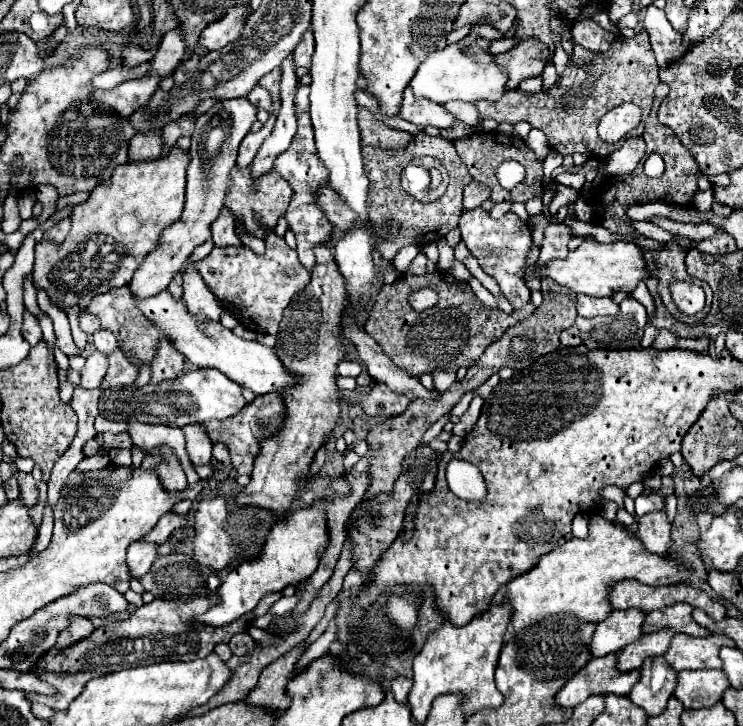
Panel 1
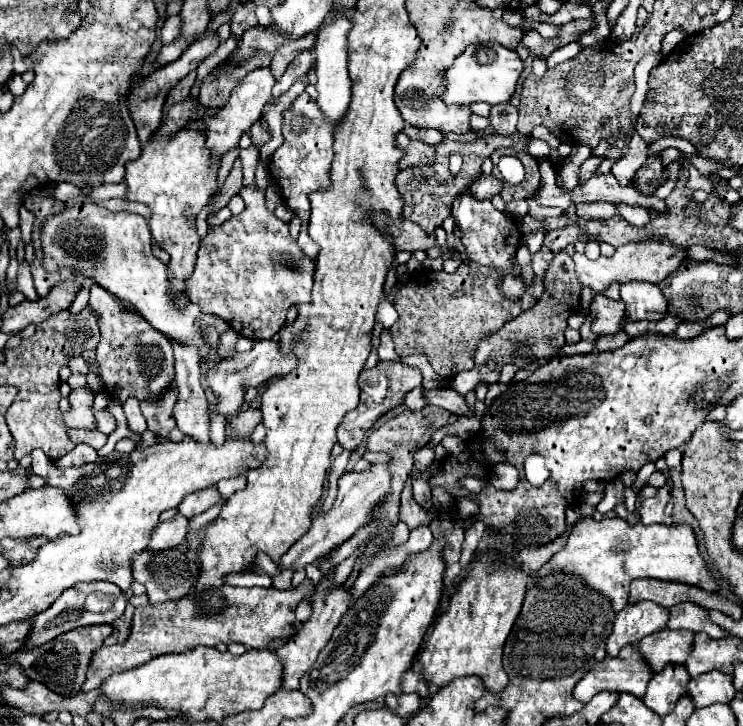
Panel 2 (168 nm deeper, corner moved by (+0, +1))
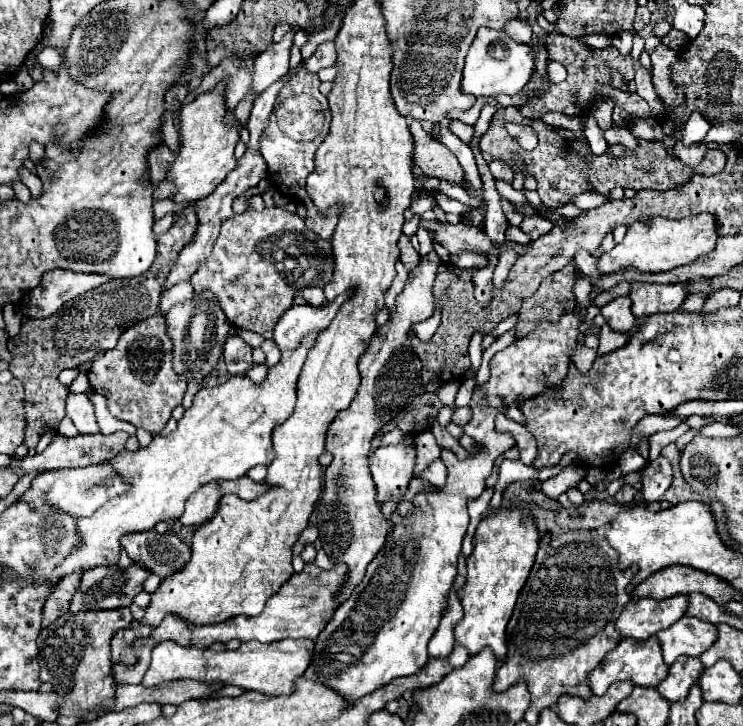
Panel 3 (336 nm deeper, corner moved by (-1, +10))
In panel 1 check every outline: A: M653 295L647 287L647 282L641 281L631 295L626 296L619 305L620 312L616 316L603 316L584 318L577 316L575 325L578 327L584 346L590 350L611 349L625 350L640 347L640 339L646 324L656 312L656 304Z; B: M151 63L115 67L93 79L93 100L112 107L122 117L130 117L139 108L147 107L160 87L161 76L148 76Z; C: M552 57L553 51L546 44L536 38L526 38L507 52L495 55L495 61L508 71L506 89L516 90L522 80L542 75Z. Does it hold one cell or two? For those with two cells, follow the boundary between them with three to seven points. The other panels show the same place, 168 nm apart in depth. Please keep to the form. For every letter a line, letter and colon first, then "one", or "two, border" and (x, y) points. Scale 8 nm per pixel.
A: two, border (631, 294), (645, 309), (648, 319)
B: two, border (146, 75), (126, 80), (113, 88), (95, 89)
C: one

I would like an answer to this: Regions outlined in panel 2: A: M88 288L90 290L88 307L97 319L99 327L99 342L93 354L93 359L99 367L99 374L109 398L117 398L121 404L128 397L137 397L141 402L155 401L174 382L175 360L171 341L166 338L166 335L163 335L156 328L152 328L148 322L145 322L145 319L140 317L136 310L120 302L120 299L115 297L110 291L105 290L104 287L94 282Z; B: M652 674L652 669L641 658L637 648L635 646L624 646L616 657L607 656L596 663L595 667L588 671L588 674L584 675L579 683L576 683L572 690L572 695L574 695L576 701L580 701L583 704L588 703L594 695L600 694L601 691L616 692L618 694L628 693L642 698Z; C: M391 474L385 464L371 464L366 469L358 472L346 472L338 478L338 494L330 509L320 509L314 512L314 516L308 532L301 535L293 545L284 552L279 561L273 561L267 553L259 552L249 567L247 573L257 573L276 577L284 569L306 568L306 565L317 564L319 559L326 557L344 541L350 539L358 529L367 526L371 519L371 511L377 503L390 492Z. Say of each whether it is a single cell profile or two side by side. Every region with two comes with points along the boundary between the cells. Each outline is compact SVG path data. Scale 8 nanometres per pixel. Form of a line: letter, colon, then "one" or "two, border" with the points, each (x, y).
A: one
B: one
C: one

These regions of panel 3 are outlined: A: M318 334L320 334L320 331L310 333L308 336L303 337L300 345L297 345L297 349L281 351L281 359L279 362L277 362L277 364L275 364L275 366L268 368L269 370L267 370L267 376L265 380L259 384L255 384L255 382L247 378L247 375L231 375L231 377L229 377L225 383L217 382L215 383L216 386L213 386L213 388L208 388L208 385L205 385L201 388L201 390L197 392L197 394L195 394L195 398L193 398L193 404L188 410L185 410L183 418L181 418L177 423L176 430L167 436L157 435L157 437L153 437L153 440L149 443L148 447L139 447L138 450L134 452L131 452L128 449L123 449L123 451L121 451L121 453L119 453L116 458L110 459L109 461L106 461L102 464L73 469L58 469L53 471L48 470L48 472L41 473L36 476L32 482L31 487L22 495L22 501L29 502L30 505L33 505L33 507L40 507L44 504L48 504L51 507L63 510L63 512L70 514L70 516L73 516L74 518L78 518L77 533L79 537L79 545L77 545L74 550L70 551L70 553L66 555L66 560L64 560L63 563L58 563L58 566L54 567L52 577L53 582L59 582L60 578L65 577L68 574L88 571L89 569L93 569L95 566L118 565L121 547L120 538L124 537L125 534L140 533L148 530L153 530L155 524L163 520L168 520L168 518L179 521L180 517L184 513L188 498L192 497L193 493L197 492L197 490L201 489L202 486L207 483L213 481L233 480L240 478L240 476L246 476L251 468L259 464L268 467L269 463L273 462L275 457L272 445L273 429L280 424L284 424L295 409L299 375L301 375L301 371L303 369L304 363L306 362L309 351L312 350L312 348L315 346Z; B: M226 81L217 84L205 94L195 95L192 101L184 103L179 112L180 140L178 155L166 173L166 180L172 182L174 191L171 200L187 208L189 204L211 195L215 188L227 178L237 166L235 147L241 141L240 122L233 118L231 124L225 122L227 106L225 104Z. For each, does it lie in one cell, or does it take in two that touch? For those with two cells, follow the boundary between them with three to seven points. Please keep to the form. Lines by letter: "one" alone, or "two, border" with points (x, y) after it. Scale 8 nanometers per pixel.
A: two, border (108, 461), (129, 486), (103, 503), (90, 516), (81, 516), (78, 519)
B: one

